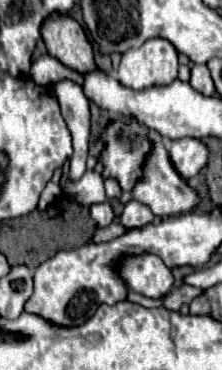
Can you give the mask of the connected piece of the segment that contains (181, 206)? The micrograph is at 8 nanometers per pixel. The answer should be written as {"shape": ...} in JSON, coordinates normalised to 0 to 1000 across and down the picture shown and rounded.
{"shape":[[[671,351],[671,357],[680,357],[680,378],[698,378],[698,400],[680,400],[680,422],[662,422],[662,443],[644,443],[644,476],[626,476],[626,486],[608,486],[608,508],[590,514],[599,535],[680,557],[680,573],[698,584],[725,584],[725,589],[860,573],[896,541],[887,519],[869,508],[851,508],[824,492],[824,481],[788,465],[716,357],[698,357],[698,351]]]}

